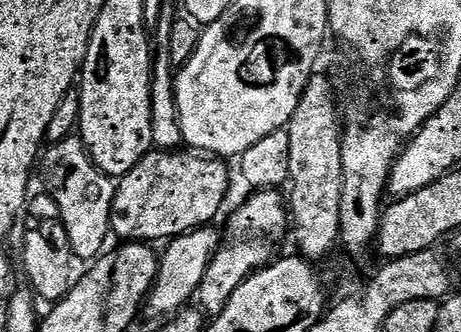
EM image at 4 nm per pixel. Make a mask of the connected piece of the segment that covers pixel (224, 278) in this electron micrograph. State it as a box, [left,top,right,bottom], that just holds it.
[195,189,291,315]

